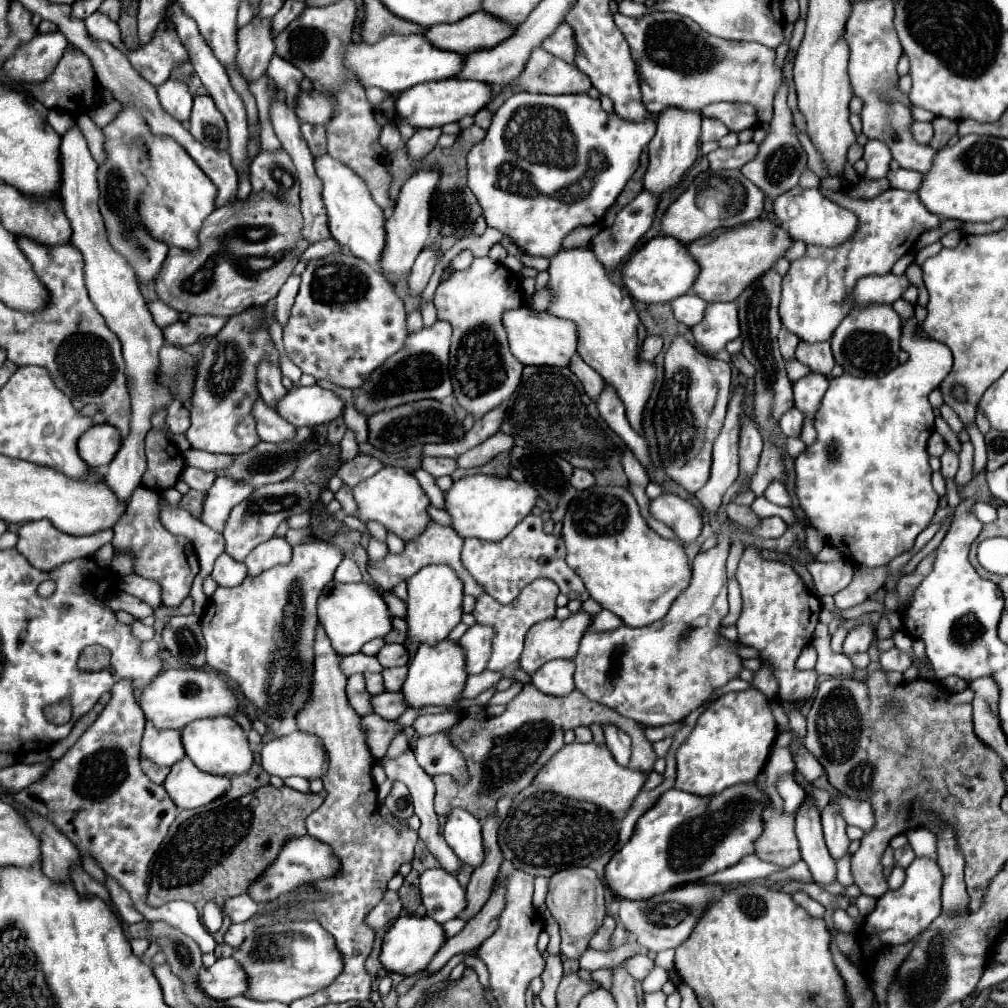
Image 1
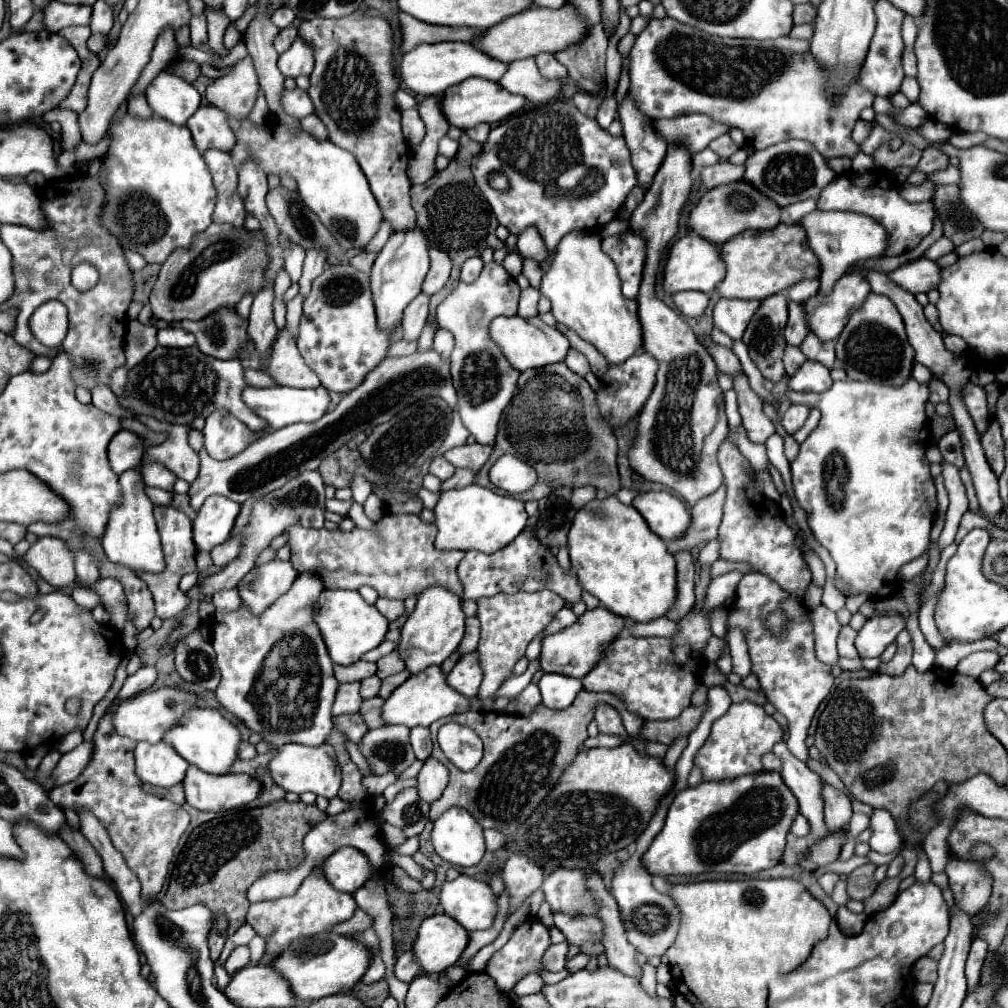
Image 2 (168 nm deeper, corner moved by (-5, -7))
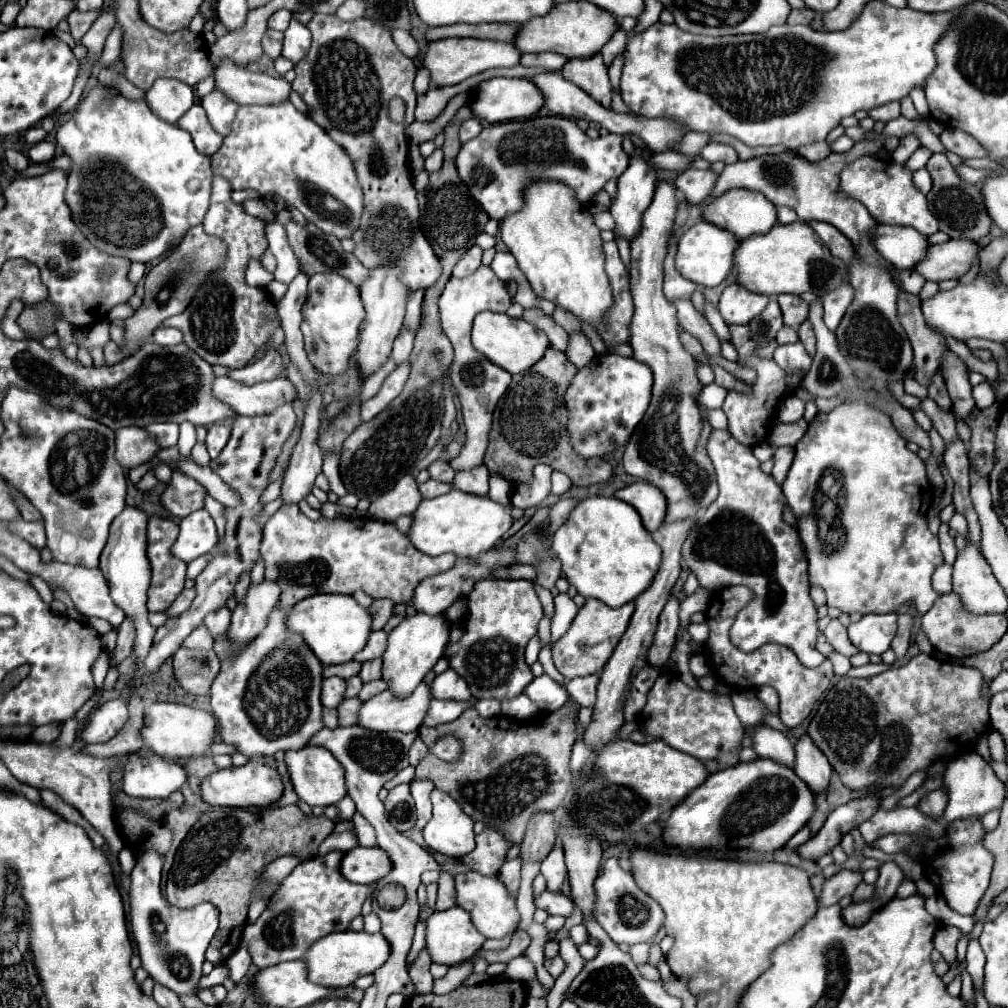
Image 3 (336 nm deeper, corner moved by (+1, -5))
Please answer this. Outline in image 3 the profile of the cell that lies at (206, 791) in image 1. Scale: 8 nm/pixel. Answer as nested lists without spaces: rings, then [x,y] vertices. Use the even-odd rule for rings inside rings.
[[[247,761],[243,767],[227,767],[215,771],[201,783],[201,797],[209,805],[225,805],[225,807],[269,807],[277,803],[283,795],[283,781],[277,769],[265,765],[263,761]]]

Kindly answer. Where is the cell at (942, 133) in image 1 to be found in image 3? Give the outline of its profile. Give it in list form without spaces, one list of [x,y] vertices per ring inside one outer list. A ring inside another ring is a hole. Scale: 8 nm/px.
[[[941,153],[931,155],[931,159],[927,161],[927,171],[933,177],[933,189],[929,191],[929,209],[937,217],[939,229],[943,233],[951,235],[953,239],[979,241],[981,237],[985,237],[989,233],[989,227],[991,227],[991,217],[989,217],[987,207],[983,203],[981,185],[967,183],[967,181],[959,179],[953,165]]]

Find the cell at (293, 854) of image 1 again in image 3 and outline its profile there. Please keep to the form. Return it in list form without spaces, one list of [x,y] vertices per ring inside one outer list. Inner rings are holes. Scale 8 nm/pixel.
[[[355,847],[345,853],[341,861],[341,873],[353,883],[375,883],[391,871],[391,859],[381,847]]]

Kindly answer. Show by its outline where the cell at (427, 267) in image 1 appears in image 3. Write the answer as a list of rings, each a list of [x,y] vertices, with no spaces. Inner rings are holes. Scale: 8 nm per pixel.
[[[403,329],[403,335],[399,335],[399,337],[395,339],[391,357],[393,357],[393,361],[395,361],[397,365],[401,365],[401,363],[405,363],[405,361],[409,359],[409,353],[411,353],[411,349],[413,349],[413,339],[415,339],[415,335],[409,333],[407,329]]]

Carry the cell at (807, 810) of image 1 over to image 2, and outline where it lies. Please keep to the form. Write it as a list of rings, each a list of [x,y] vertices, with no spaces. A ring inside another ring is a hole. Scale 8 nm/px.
[[[781,739],[775,747],[773,753],[783,759],[783,771],[781,777],[785,785],[793,791],[793,795],[799,801],[799,811],[807,817],[809,821],[809,843],[819,843],[829,835],[825,821],[823,821],[823,781],[821,777],[807,767],[807,763],[799,763],[789,751],[785,741]]]

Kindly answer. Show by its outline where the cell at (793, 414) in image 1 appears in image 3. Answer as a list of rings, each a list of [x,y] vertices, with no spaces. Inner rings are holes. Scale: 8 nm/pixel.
[[[789,395],[777,409],[777,417],[781,423],[795,423],[805,413],[805,401],[801,401],[795,395]]]

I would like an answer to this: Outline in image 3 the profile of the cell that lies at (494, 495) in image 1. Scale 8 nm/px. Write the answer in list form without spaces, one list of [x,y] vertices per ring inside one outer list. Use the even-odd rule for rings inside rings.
[[[453,489],[441,497],[423,499],[413,513],[413,523],[407,533],[415,549],[425,555],[437,557],[443,553],[453,553],[457,557],[477,557],[491,547],[495,547],[501,537],[511,527],[509,509],[491,501],[489,497],[477,497]]]

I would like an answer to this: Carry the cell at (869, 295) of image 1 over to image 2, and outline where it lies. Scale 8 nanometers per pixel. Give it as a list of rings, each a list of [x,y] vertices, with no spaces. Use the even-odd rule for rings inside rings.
[[[919,257],[911,263],[905,263],[903,267],[887,273],[887,277],[897,283],[901,289],[917,295],[927,293],[939,285],[939,267],[935,261]]]

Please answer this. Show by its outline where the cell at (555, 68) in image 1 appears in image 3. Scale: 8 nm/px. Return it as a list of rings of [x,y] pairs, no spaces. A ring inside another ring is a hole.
[[[523,53],[521,65],[525,67],[545,67],[545,69],[561,69],[567,63],[565,55],[559,53]]]

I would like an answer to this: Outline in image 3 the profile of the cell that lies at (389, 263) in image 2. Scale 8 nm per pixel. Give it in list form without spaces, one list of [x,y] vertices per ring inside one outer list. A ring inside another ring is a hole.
[[[377,267],[371,269],[369,281],[365,281],[365,285],[361,287],[361,301],[365,307],[365,319],[361,323],[361,331],[359,331],[359,345],[355,351],[355,359],[359,365],[359,373],[361,379],[365,381],[369,375],[373,375],[387,359],[393,347],[395,337],[399,335],[399,329],[403,325],[403,315],[405,315],[405,289],[407,285],[401,283],[401,269],[389,269],[389,267]]]

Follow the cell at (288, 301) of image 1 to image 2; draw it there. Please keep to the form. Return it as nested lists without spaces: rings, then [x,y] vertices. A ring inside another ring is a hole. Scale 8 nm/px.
[[[283,327],[273,343],[273,353],[269,361],[269,375],[277,381],[277,385],[287,387],[319,387],[317,375],[303,363],[295,347],[293,333]]]

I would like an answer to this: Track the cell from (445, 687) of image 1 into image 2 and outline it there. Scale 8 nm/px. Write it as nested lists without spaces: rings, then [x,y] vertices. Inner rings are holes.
[[[427,667],[421,673],[411,675],[401,687],[397,687],[391,693],[391,697],[385,701],[385,707],[383,707],[383,719],[387,725],[429,727],[437,719],[443,719],[455,713],[465,713],[469,709],[471,709],[471,699],[447,685],[447,677],[441,671],[441,667]]]

